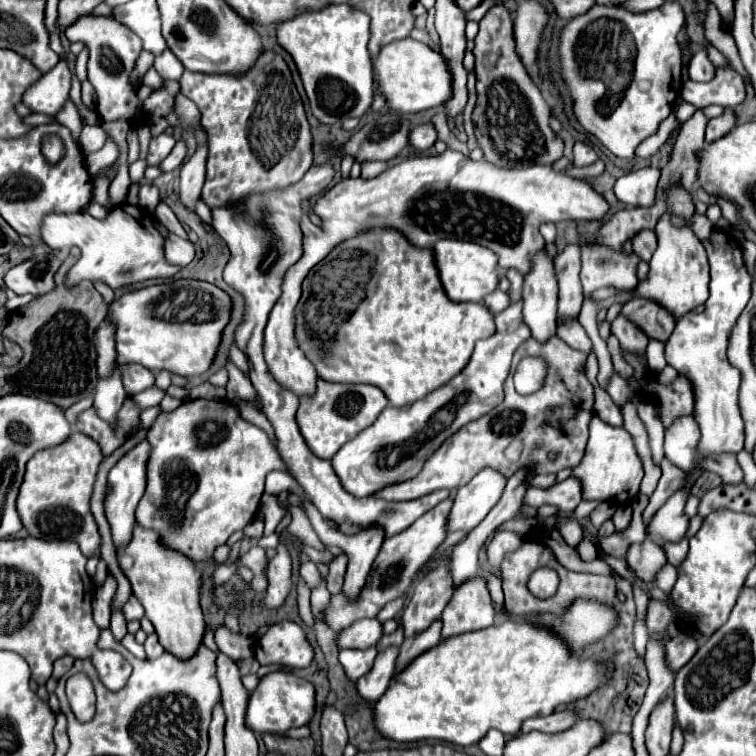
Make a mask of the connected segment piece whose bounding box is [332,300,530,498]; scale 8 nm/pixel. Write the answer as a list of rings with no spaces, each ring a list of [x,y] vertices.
[[[522,300],[510,304],[504,312],[494,316],[496,334],[476,342],[468,366],[448,384],[444,384],[440,390],[434,390],[420,402],[384,408],[372,426],[342,446],[342,450],[332,458],[332,466],[342,486],[350,494],[358,498],[372,496],[384,486],[414,478],[422,470],[424,462],[432,456],[432,452],[438,450],[448,436],[456,434],[456,430],[468,422],[482,418],[482,414],[488,414],[498,406],[500,400],[504,400],[504,382],[510,374],[512,354],[524,340],[530,338],[530,330],[520,318],[520,306]]]

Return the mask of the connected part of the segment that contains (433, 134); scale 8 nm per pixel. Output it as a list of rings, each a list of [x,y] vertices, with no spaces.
[[[422,124],[422,126],[416,126],[412,132],[410,132],[410,144],[416,148],[416,150],[428,150],[434,140],[438,138],[438,132],[434,128],[434,124]]]

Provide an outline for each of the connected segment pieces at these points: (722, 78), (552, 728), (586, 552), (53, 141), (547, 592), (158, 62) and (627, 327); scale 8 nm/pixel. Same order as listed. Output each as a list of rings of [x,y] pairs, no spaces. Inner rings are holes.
[[[716,68],[716,76],[710,82],[702,82],[698,86],[682,86],[682,98],[696,108],[702,108],[702,104],[720,104],[724,108],[736,108],[746,96],[744,80],[742,76],[726,68]]]
[[[554,712],[550,716],[542,716],[542,718],[528,718],[522,724],[522,732],[528,734],[532,730],[538,730],[538,732],[546,732],[546,734],[556,734],[556,732],[568,730],[574,722],[576,722],[576,716],[572,712]]]
[[[582,540],[582,542],[580,542],[580,546],[578,546],[576,550],[578,550],[580,558],[582,558],[582,560],[586,560],[586,562],[590,562],[590,560],[596,560],[596,558],[598,558],[598,548],[596,548],[596,544],[592,544],[590,540]]]
[[[48,134],[42,140],[42,154],[46,156],[48,164],[56,164],[60,162],[60,158],[64,156],[64,142],[60,136],[56,134]]]
[[[538,570],[530,576],[530,590],[540,598],[550,598],[558,588],[558,574],[554,570]]]
[[[166,48],[160,56],[156,56],[154,68],[156,68],[156,72],[158,72],[164,80],[178,80],[180,74],[184,72],[182,62],[172,54],[170,48]]]
[[[628,318],[614,320],[612,322],[612,332],[618,336],[620,346],[630,350],[630,352],[642,354],[648,346],[648,336],[638,326],[632,326],[632,322],[628,322]]]

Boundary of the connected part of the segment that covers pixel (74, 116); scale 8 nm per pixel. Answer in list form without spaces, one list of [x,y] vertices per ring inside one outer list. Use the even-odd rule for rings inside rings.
[[[68,98],[68,102],[64,102],[64,106],[60,108],[60,112],[56,112],[54,118],[56,118],[60,124],[68,126],[68,128],[74,132],[76,140],[78,140],[78,134],[80,134],[80,116],[78,116],[78,110],[76,110],[72,98]]]

